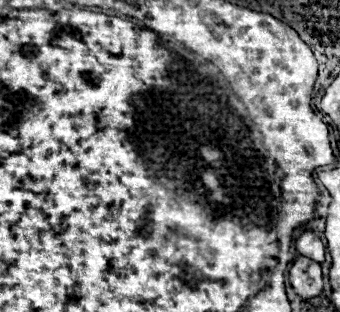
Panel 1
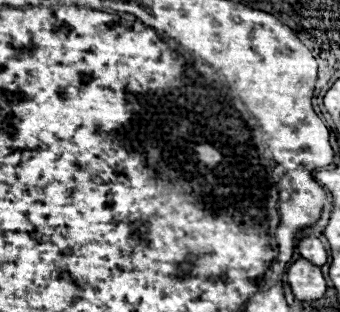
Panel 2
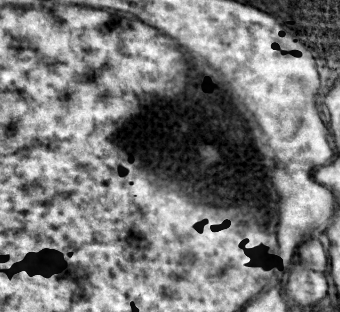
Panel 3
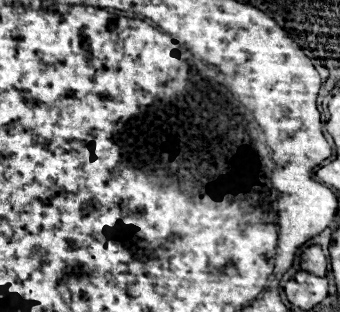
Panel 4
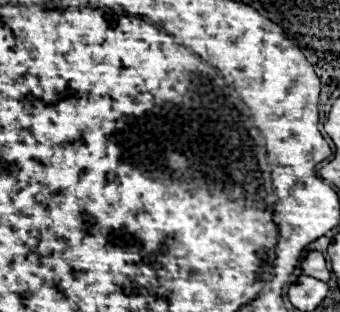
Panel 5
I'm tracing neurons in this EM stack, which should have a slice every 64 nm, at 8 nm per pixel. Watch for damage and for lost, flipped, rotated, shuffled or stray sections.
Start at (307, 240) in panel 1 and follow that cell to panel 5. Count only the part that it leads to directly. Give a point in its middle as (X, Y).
(314, 266)

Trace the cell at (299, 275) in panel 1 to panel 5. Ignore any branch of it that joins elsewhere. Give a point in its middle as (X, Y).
(307, 294)

